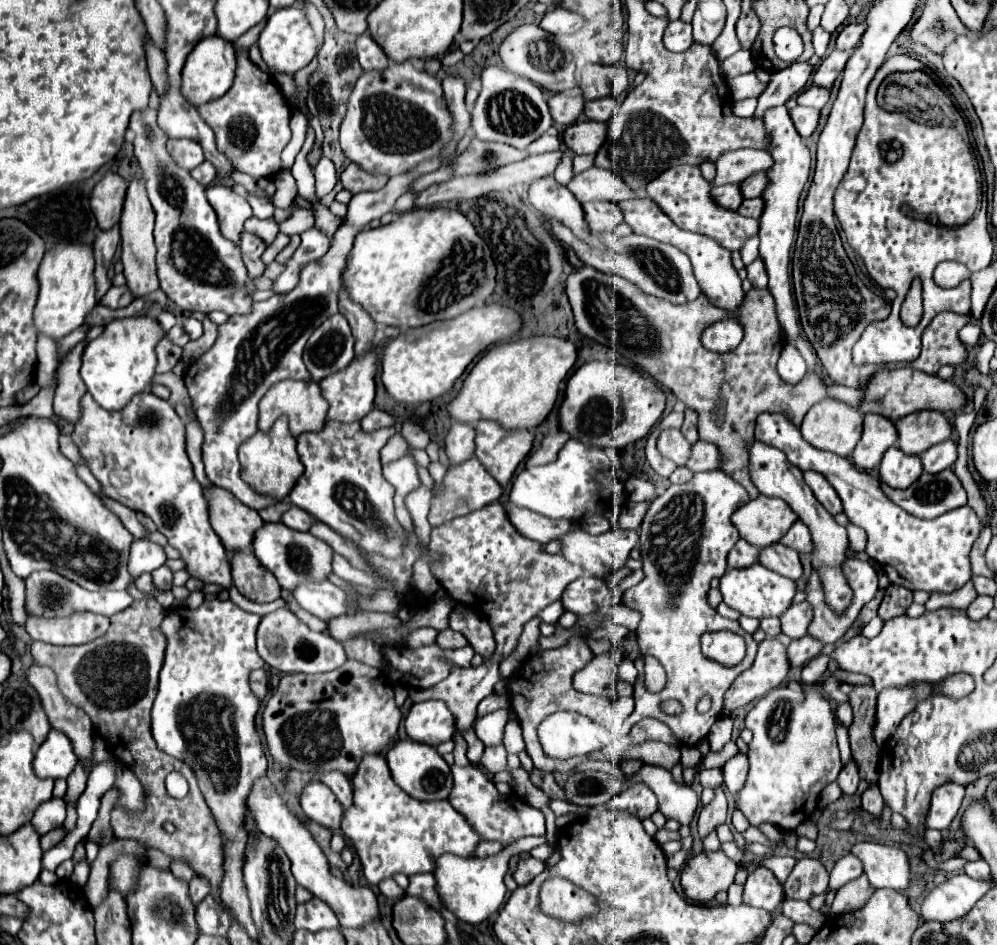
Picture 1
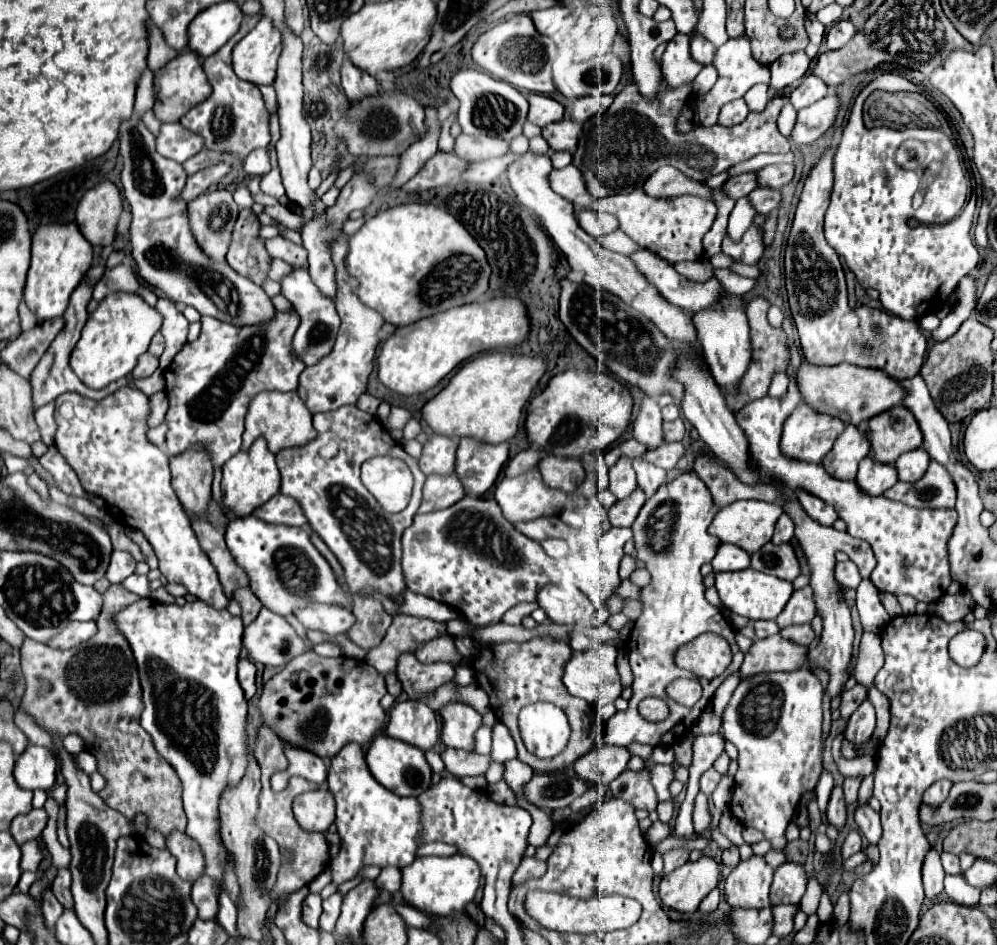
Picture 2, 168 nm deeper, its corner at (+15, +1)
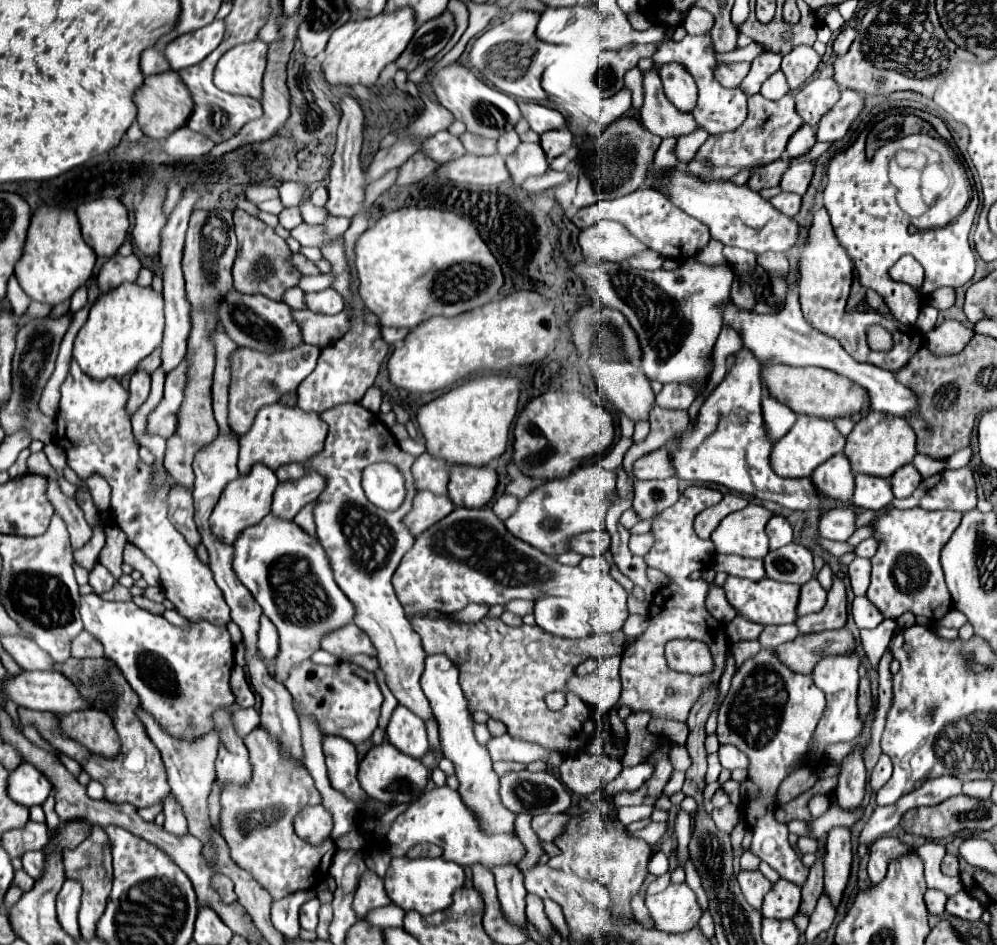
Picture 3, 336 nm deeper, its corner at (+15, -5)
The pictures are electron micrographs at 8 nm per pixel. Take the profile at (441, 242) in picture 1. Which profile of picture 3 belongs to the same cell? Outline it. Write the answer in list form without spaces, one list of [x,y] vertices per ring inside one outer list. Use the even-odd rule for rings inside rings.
[[[401,207],[383,215],[359,237],[355,245],[355,255],[361,281],[359,295],[369,311],[379,317],[383,327],[413,329],[421,321],[427,321],[435,315],[453,317],[471,311],[495,299],[505,281],[497,259],[493,257],[487,243],[481,239],[477,227],[451,211],[439,211],[433,207]]]

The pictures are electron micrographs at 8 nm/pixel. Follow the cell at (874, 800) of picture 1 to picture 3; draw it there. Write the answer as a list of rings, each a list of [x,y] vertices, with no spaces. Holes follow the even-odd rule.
[[[883,837],[883,839],[877,839],[871,849],[869,849],[869,865],[867,865],[867,871],[869,871],[869,879],[873,885],[881,883],[887,875],[887,869],[889,869],[889,863],[897,857],[903,857],[907,853],[913,853],[915,847],[913,845],[907,845],[895,837]]]

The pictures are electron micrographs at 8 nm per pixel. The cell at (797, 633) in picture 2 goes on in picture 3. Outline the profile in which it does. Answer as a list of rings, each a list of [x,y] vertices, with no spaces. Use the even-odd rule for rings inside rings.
[[[833,575],[833,585],[827,593],[827,603],[821,611],[799,617],[797,627],[799,633],[819,633],[827,629],[841,629],[847,623],[847,591],[845,583]]]

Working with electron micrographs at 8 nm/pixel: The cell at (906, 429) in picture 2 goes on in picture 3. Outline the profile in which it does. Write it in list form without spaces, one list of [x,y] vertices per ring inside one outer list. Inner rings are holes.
[[[871,411],[849,433],[843,455],[849,459],[853,473],[867,473],[881,479],[889,479],[899,467],[909,465],[917,455],[915,433],[903,417],[885,417],[877,411]]]

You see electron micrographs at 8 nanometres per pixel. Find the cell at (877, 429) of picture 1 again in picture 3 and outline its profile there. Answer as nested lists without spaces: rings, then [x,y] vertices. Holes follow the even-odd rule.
[[[843,453],[819,465],[813,471],[811,479],[813,479],[813,487],[821,497],[831,497],[837,501],[849,501],[853,497],[855,475]]]

